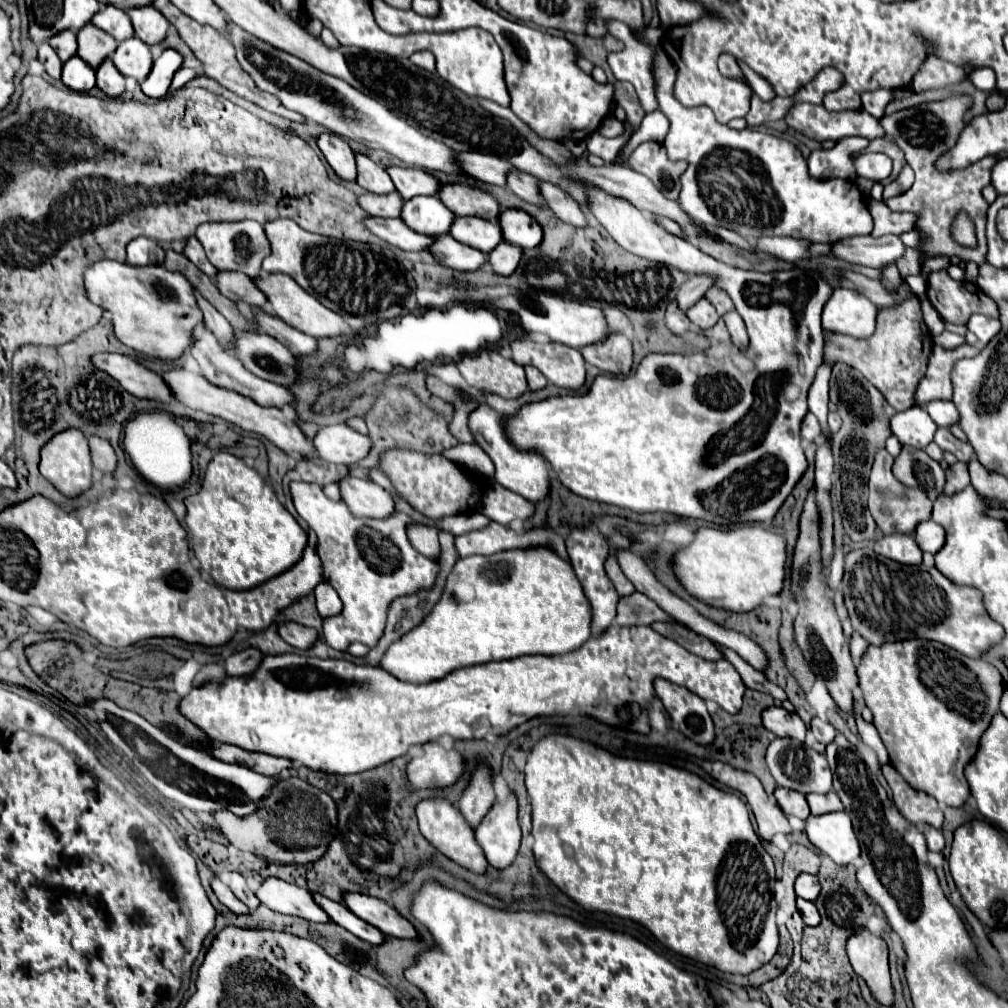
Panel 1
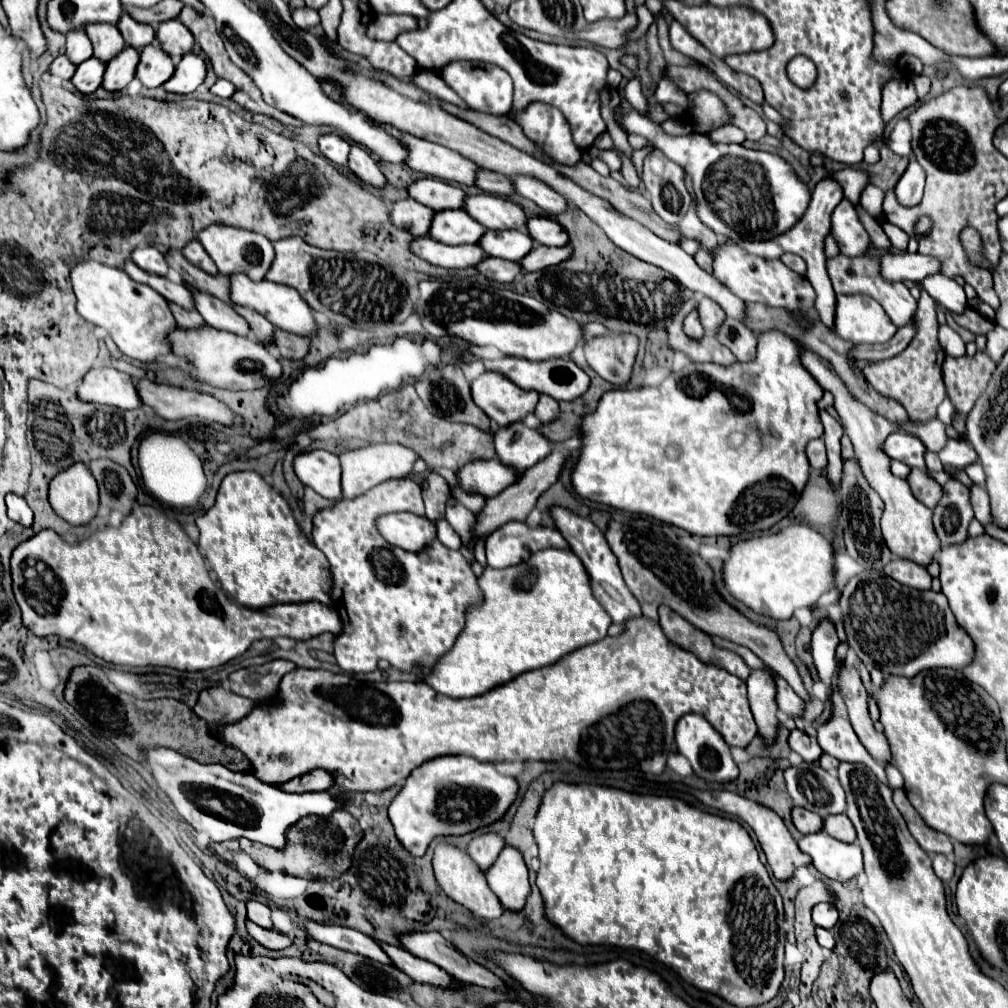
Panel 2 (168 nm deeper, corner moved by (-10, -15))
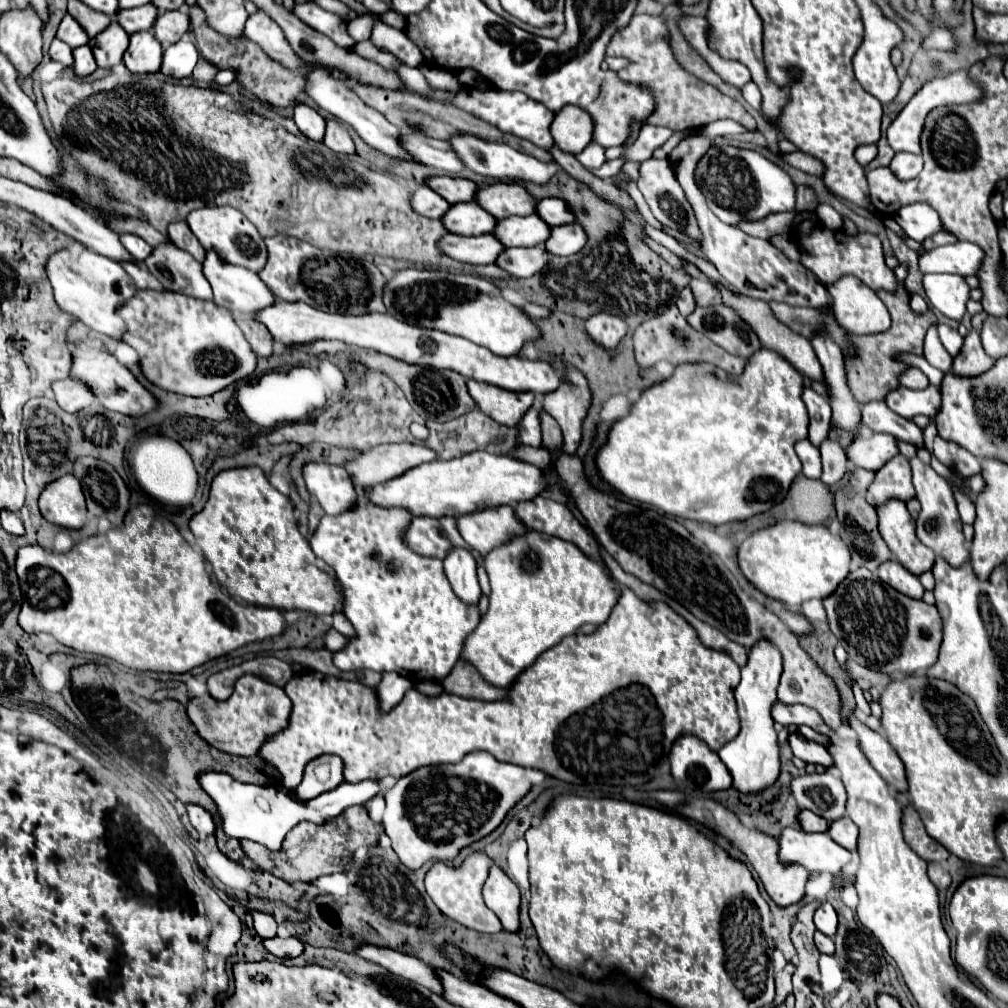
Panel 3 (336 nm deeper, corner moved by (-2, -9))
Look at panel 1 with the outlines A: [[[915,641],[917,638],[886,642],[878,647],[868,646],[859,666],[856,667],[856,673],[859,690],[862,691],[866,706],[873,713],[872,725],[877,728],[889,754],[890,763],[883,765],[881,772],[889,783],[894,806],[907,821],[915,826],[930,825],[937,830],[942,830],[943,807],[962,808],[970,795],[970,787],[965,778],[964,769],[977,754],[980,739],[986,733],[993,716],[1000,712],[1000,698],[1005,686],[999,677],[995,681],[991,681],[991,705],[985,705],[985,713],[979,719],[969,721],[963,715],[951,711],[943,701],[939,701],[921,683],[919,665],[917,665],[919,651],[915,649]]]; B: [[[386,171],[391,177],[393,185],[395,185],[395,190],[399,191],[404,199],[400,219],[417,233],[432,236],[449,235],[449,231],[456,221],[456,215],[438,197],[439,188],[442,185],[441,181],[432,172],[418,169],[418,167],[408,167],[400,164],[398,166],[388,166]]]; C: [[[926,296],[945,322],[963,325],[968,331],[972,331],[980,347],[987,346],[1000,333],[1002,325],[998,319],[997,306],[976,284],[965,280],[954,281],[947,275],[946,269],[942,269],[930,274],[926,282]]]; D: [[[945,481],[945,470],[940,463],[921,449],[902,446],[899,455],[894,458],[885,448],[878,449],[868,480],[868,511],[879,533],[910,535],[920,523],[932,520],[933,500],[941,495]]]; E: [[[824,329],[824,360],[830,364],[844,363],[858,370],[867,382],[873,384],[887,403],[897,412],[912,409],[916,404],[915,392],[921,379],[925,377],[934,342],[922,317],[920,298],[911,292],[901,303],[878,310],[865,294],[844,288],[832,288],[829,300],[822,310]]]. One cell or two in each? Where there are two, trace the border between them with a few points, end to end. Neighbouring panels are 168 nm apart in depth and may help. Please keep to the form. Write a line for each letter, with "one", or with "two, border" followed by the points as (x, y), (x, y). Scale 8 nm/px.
A: two, border (889, 764), (914, 788), (929, 794), (942, 807)
B: two, border (437, 196), (417, 195), (404, 201)
C: two, border (997, 318), (975, 313), (966, 322), (966, 326)
D: two, border (894, 458), (891, 472), (907, 486), (920, 488), (933, 499)
E: two, border (879, 310), (875, 319), (875, 328), (868, 337), (856, 337), (839, 332), (825, 333)

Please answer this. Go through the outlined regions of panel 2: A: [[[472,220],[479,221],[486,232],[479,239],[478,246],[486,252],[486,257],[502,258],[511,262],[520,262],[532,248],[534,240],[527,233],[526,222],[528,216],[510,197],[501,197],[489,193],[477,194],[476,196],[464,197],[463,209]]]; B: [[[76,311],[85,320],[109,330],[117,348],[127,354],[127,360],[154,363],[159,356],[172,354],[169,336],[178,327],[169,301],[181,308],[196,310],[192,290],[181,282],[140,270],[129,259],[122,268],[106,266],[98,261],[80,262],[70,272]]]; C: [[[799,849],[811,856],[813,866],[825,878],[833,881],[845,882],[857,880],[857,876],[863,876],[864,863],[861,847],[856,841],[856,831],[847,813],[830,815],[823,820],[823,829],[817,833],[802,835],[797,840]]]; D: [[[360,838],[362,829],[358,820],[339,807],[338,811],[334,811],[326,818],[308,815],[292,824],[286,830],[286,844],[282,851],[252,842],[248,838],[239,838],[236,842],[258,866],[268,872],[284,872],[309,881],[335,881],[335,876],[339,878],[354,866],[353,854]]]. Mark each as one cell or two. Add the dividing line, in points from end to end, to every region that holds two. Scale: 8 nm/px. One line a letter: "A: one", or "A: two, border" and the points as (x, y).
A: two, border (486, 230), (517, 229), (526, 232)
B: two, border (121, 269), (137, 281), (150, 285), (168, 301)
C: two, border (823, 828), (828, 834), (837, 839), (848, 842), (855, 841)
D: one

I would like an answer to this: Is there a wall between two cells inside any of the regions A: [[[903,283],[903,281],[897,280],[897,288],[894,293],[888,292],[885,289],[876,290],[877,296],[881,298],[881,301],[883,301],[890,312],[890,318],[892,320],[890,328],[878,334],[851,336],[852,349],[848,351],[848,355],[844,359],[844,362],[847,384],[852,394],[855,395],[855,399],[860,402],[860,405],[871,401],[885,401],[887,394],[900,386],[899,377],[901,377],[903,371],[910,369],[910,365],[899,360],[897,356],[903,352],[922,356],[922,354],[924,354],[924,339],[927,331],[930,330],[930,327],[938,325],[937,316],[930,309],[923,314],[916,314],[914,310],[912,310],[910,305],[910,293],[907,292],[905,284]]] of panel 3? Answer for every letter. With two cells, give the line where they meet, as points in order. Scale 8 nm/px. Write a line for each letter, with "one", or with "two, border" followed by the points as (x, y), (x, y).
A: one

